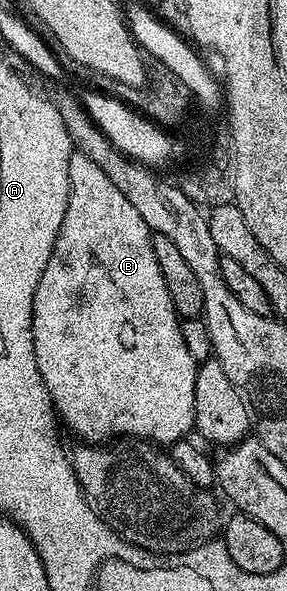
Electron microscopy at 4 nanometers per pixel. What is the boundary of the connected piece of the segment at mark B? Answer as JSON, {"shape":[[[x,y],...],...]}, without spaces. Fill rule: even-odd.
{"shape":[[[77,152],[71,153],[70,163],[68,164],[68,180],[70,181],[70,195],[68,196],[68,208],[64,212],[64,220],[60,224],[60,232],[56,244],[50,253],[48,264],[44,268],[44,272],[40,276],[40,284],[36,288],[36,296],[34,297],[34,315],[32,316],[32,336],[34,337],[34,351],[36,352],[36,368],[40,372],[40,376],[44,380],[44,384],[50,393],[50,401],[56,411],[57,417],[71,430],[74,434],[79,434],[81,441],[86,444],[102,444],[107,440],[117,439],[119,436],[129,436],[132,438],[141,438],[143,442],[153,442],[159,447],[166,448],[175,442],[183,441],[187,437],[186,433],[194,430],[194,389],[196,388],[196,372],[199,363],[194,361],[192,352],[188,352],[188,348],[184,344],[184,336],[180,319],[174,305],[172,304],[172,296],[168,296],[168,284],[164,284],[164,276],[160,276],[160,264],[156,264],[156,252],[154,251],[154,240],[152,232],[148,228],[148,224],[144,224],[144,220],[140,216],[140,212],[136,212],[136,208],[132,208],[132,204],[128,200],[128,196],[124,196],[124,192],[120,192],[120,188],[116,188],[116,184],[112,184],[112,180],[108,180],[108,176],[104,176],[104,171],[99,165],[94,164],[92,160]]]}

